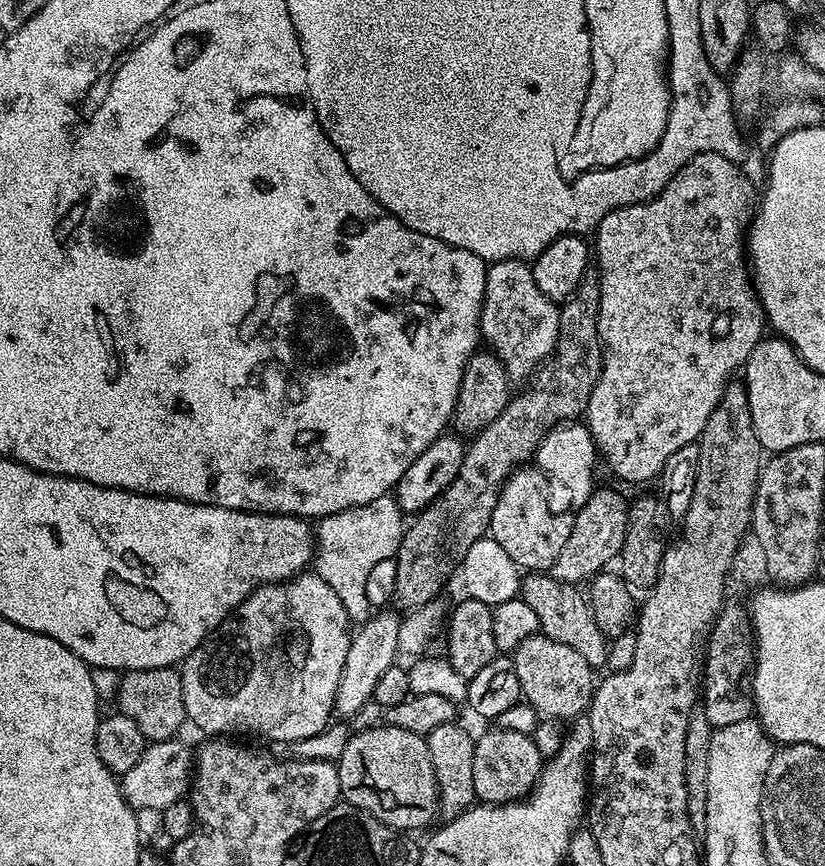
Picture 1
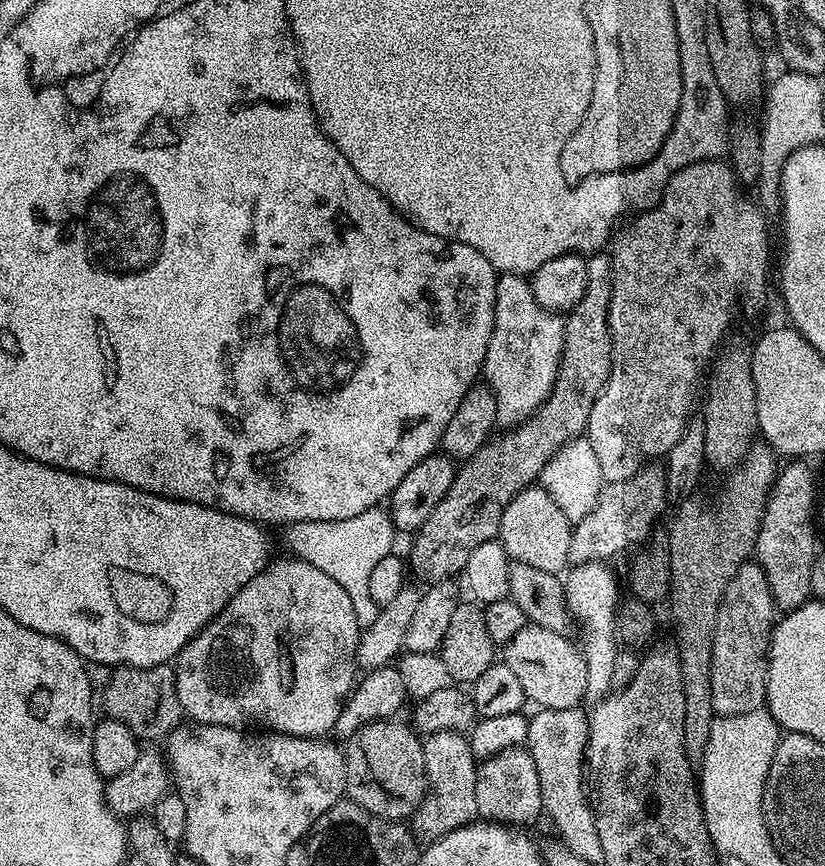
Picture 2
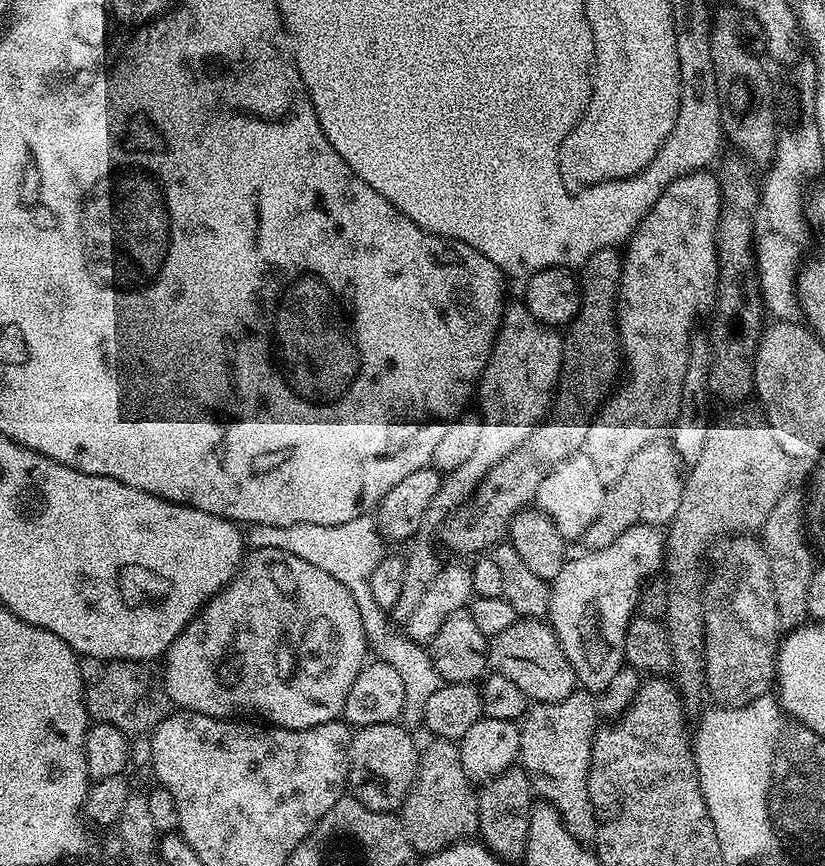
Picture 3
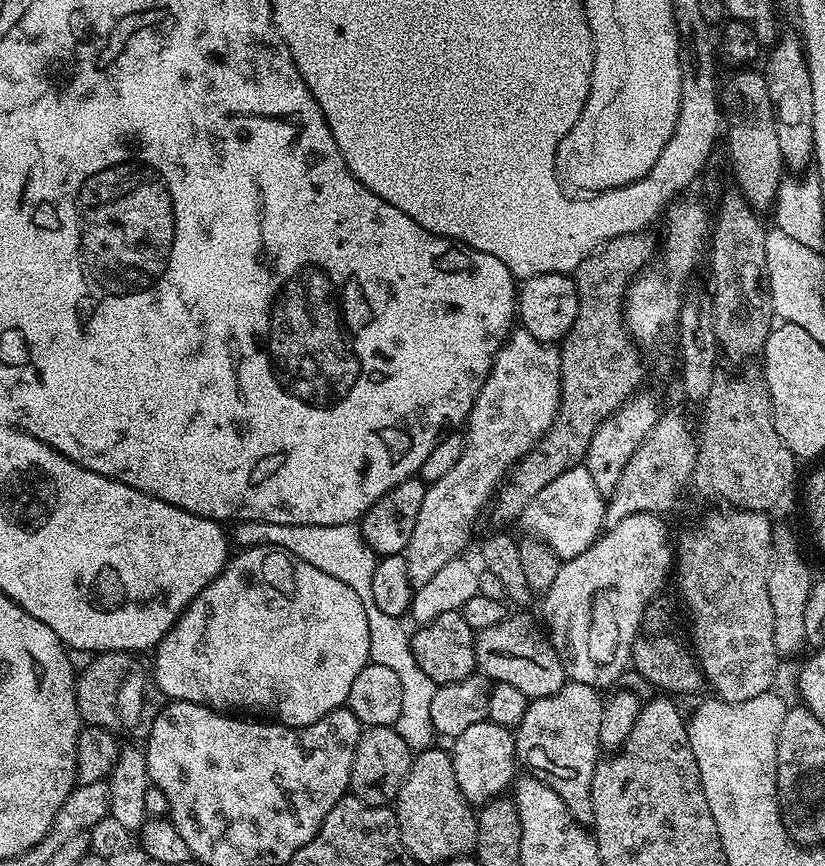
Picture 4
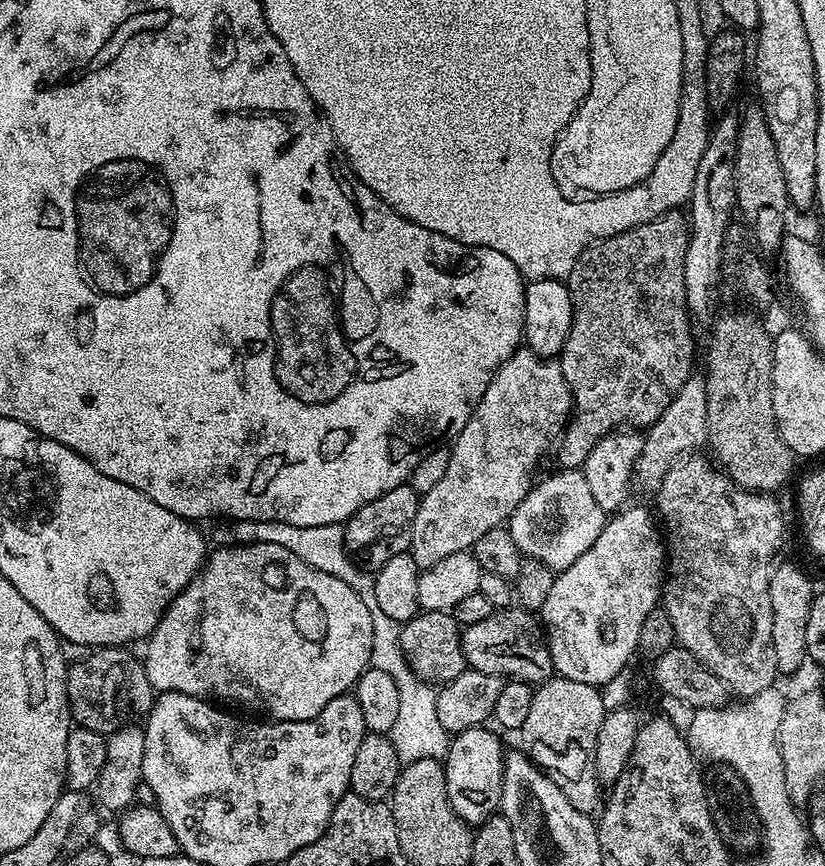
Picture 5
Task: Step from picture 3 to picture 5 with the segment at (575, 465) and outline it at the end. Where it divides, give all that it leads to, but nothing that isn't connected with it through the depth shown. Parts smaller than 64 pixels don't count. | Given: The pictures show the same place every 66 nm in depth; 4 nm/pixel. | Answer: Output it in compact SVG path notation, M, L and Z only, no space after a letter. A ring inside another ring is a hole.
M556 470L541 484L540 481L533 483L526 498L508 517L506 527L521 557L538 560L553 572L560 573L594 545L605 523L606 514L602 506L594 502L594 494L590 494L583 471Z

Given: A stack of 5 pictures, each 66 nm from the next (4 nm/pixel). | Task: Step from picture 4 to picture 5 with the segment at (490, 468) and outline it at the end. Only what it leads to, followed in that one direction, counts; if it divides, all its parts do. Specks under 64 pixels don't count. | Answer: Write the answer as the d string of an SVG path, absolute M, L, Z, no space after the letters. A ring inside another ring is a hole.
M526 346L506 358L470 422L451 441L446 474L420 496L410 549L414 562L428 569L456 551L469 551L486 530L501 527L526 498L540 459L553 451L571 414L572 392L555 359L534 354Z

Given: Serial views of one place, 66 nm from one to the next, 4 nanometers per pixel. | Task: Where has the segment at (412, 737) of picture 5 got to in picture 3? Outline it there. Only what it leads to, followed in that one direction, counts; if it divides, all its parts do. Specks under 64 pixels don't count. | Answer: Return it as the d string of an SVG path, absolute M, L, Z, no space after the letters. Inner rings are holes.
M371 515L350 518L350 522L338 522L338 526L318 526L317 524L299 524L298 526L266 526L254 524L247 529L246 544L249 549L281 548L286 554L298 554L310 562L310 566L318 566L330 578L335 578L354 594L354 602L358 602L358 614L362 614L362 630L368 635L368 647L375 659L386 662L402 674L402 686L406 690L403 719L419 721L424 714L424 703L430 694L438 690L442 683L438 670L432 665L432 653L423 643L416 643L403 631L392 632L393 623L385 609L374 602L374 593L370 590L370 578L378 562L386 554L386 541L380 535L375 519Z

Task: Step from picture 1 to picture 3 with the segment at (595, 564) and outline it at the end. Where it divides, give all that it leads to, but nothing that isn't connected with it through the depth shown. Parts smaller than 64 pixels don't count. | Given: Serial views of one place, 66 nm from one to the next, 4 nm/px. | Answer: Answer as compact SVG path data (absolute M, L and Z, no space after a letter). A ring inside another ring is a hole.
M657 438L649 442L626 466L622 478L618 482L607 485L602 498L602 510L598 510L598 518L590 522L582 537L585 549L606 547L620 534L630 530L635 524L667 526L671 524L674 514L678 514L678 502L682 498L682 490L686 479L682 469L682 461L667 439Z

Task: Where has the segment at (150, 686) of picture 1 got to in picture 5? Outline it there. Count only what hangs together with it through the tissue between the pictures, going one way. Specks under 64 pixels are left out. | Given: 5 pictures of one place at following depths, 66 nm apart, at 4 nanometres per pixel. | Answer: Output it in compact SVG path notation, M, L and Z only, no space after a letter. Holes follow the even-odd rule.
M124 646L97 648L92 651L90 658L68 665L68 708L79 727L94 730L107 738L125 723L124 715L127 714L128 707L140 714L151 710L154 689L149 669L145 665L143 668L128 651Z

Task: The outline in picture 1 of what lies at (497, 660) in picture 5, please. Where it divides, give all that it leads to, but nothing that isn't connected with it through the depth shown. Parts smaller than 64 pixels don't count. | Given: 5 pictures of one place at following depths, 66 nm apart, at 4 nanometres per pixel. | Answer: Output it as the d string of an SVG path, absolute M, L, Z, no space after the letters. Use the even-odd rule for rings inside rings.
M537 634L519 644L511 657L514 670L518 670L520 695L541 717L568 722L587 713L594 691L594 670L578 650L570 650L570 646L554 642L554 638Z

